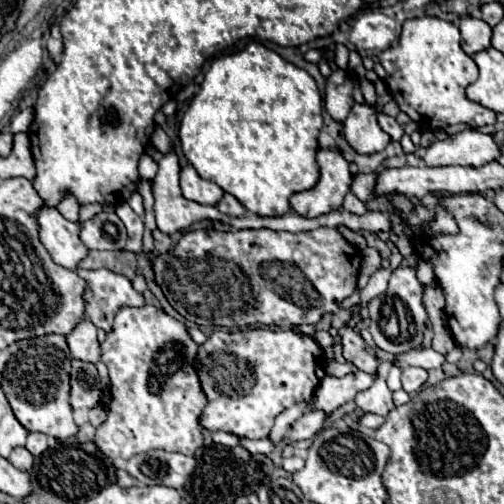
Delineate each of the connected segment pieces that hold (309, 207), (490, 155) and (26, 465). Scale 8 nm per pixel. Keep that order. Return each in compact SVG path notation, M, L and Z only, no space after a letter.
M319 149L317 163L321 171L319 183L313 189L295 193L291 197L291 209L309 219L339 209L353 183L349 163L339 151Z
M469 127L457 135L447 137L445 141L431 143L423 161L429 167L439 165L469 165L479 167L479 163L489 163L499 159L501 151L493 139L493 135L477 131L477 127Z
M15 447L9 455L9 461L13 463L13 467L17 467L21 471L29 471L31 463L33 463L33 455L25 447Z

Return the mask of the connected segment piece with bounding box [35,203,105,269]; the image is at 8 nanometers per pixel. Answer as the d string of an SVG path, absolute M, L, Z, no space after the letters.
M97 203L83 207L79 221L67 221L55 207L47 207L47 205L43 205L41 211L35 215L39 225L39 239L57 265L75 269L77 263L83 257L87 257L87 247L83 247L79 239L79 229L83 221L87 221L97 213L97 209L105 211L105 205Z

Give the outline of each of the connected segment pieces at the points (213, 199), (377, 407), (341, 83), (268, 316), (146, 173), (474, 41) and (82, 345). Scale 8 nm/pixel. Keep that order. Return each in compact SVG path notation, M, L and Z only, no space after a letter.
M193 165L181 167L181 191L185 199L203 203L203 205L215 205L223 197L223 189L211 181L205 181L199 177Z
M381 361L377 369L379 379L375 379L375 383L367 391L361 391L355 397L355 403L361 411L385 417L395 407L393 399L391 399L391 389L387 387L386 383L391 366L394 366L393 361Z
M335 69L329 77L327 77L327 89L325 89L325 109L327 113L343 123L345 117L349 115L351 107L355 105L351 91L355 87L355 79L351 77L349 71L345 69Z
M319 227L315 231L287 233L271 229L195 229L185 233L167 253L151 261L155 281L167 297L169 305L187 321L197 325L223 325L223 327L257 327L275 325L291 329L295 325L313 325L323 313L333 313L333 327L343 327L349 313L339 305L357 287L361 253L337 229Z
M143 153L143 155L141 155L141 161L139 161L139 175L141 175L141 179L149 181L149 179L155 177L155 173L157 173L157 163L155 163L155 159L153 159L149 153Z
M461 17L461 49L467 55L475 55L487 47L491 47L491 27L475 17Z
M83 319L75 329L65 337L69 351L75 359L97 363L101 359L101 345L97 341L97 329L89 319Z

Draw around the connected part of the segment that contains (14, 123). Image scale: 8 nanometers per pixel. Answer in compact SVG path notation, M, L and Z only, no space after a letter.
M25 107L23 111L19 111L13 119L11 119L11 131L19 133L19 131L27 131L29 125L33 121L33 107Z

